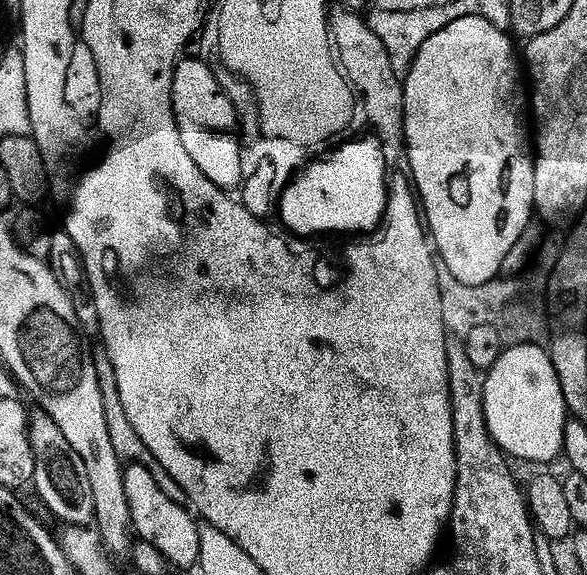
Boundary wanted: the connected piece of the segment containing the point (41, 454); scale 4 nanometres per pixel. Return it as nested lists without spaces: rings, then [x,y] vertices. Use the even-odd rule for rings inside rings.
[[[41,410],[28,412],[28,441],[34,454],[34,474],[31,487],[36,487],[40,500],[68,526],[88,526],[94,520],[94,497],[90,491],[90,481],[86,475],[86,465],[78,458],[74,446],[66,442],[62,430],[58,430],[54,418]]]

